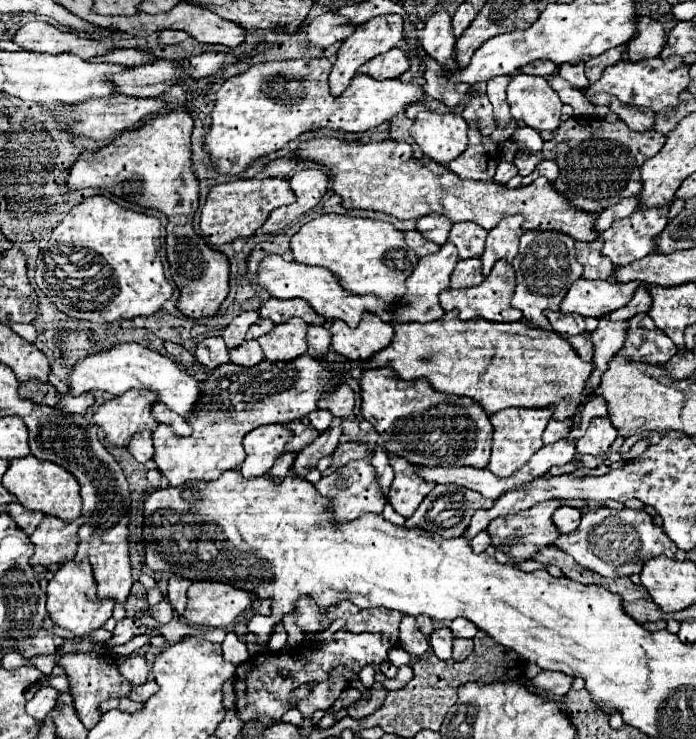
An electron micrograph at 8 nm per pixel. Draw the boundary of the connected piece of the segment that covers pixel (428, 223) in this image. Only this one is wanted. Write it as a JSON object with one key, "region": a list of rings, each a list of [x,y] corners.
{"region":[[[428,214],[416,222],[416,228],[422,232],[422,236],[426,236],[428,240],[442,246],[448,240],[452,222],[442,214]]]}

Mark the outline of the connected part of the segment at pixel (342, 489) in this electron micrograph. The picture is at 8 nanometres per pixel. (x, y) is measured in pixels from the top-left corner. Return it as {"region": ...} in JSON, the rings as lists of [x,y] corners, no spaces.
{"region":[[[352,460],[350,464],[342,466],[340,470],[332,472],[330,476],[324,476],[324,478],[316,484],[316,490],[318,490],[322,496],[332,498],[332,504],[334,504],[332,510],[334,510],[334,516],[336,516],[338,522],[356,520],[356,518],[360,518],[360,516],[366,514],[366,512],[382,514],[382,510],[384,510],[384,506],[386,506],[386,496],[382,496],[384,492],[380,490],[378,476],[376,476],[374,466],[370,464],[370,460]]]}

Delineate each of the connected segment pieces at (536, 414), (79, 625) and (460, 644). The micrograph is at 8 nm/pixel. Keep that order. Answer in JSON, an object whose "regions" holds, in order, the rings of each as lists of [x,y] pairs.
{"regions":[[[[506,408],[500,410],[498,414],[492,414],[492,426],[494,426],[494,440],[492,440],[492,458],[488,464],[488,470],[500,478],[510,476],[518,468],[522,468],[534,452],[538,452],[544,442],[542,442],[542,432],[552,418],[552,408]]],[[[88,560],[64,562],[60,566],[60,570],[54,574],[54,578],[48,582],[46,594],[48,594],[46,608],[48,608],[52,622],[64,630],[70,630],[76,636],[84,636],[92,630],[98,630],[112,616],[112,610],[114,610],[114,600],[110,600],[110,598],[98,600],[96,580],[94,580],[92,566]]],[[[454,638],[454,654],[452,658],[454,660],[464,660],[474,648],[474,642],[472,640],[466,640],[466,638]]]]}

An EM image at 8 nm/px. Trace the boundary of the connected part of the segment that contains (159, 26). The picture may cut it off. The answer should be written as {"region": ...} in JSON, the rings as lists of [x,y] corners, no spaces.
{"region":[[[182,2],[182,4],[174,6],[170,12],[158,14],[158,16],[148,16],[148,14],[142,14],[142,12],[138,14],[138,34],[152,34],[152,32],[160,32],[160,30],[166,30],[166,28],[184,30],[202,44],[224,44],[224,46],[230,46],[230,48],[236,48],[238,44],[242,44],[244,36],[246,36],[246,30],[242,30],[242,26],[220,18],[218,14],[210,12],[208,8],[194,6],[194,4],[188,4],[188,2]]]}

